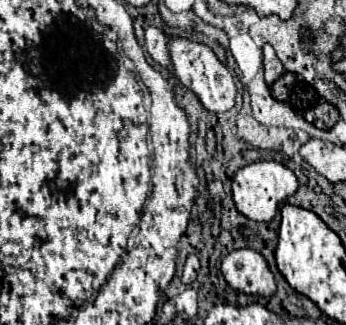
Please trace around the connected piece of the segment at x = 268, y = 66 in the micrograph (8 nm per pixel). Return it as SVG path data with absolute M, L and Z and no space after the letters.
M264 45L264 71L266 71L266 83L268 85L272 85L284 73L284 65L276 57L272 45Z

